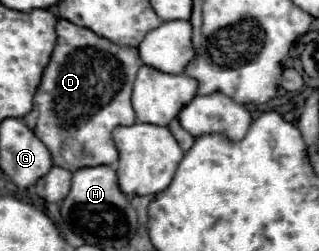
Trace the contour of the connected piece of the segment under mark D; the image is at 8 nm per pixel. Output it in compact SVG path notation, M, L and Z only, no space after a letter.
M59 20L55 32L57 44L51 62L43 70L39 92L33 98L33 110L23 122L47 146L55 166L71 172L85 166L111 166L117 162L111 130L119 124L135 124L131 90L137 70L143 64L139 52L133 46L119 46L69 20Z

